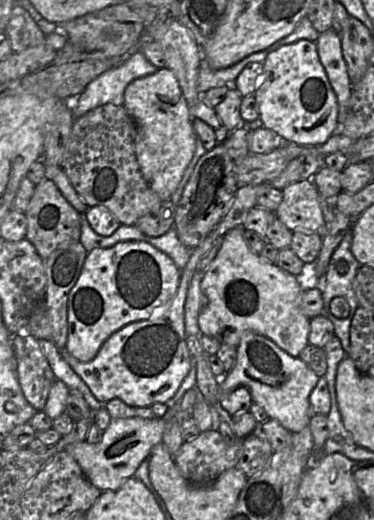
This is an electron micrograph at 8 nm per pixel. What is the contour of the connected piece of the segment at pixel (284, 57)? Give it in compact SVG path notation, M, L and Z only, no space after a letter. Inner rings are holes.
M305 39L270 52L253 93L262 126L289 142L320 146L337 130L338 102L322 65L317 45Z

